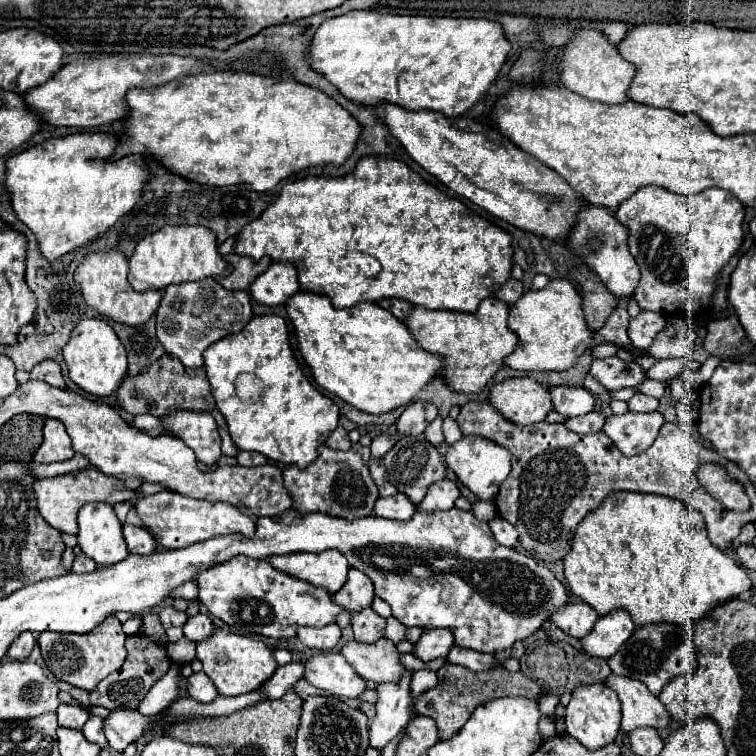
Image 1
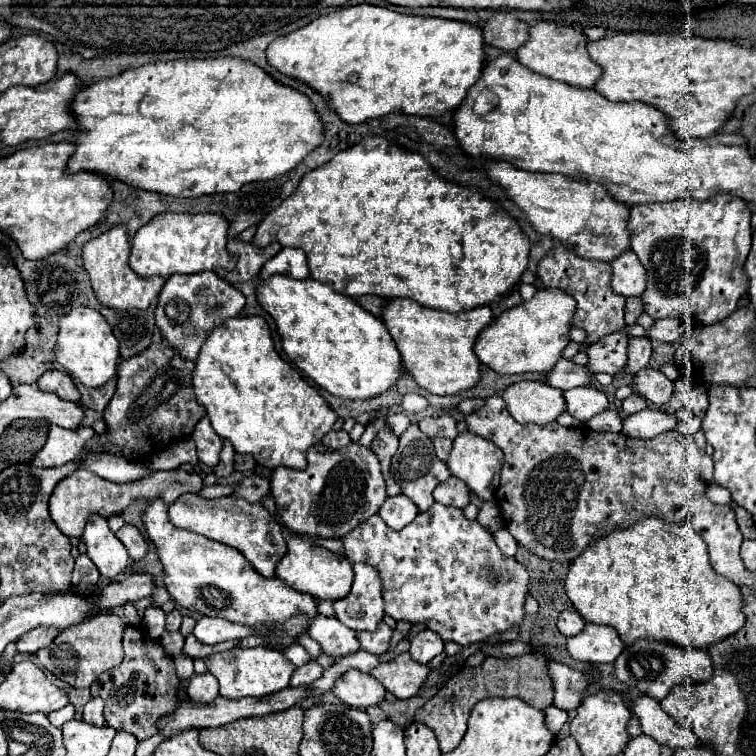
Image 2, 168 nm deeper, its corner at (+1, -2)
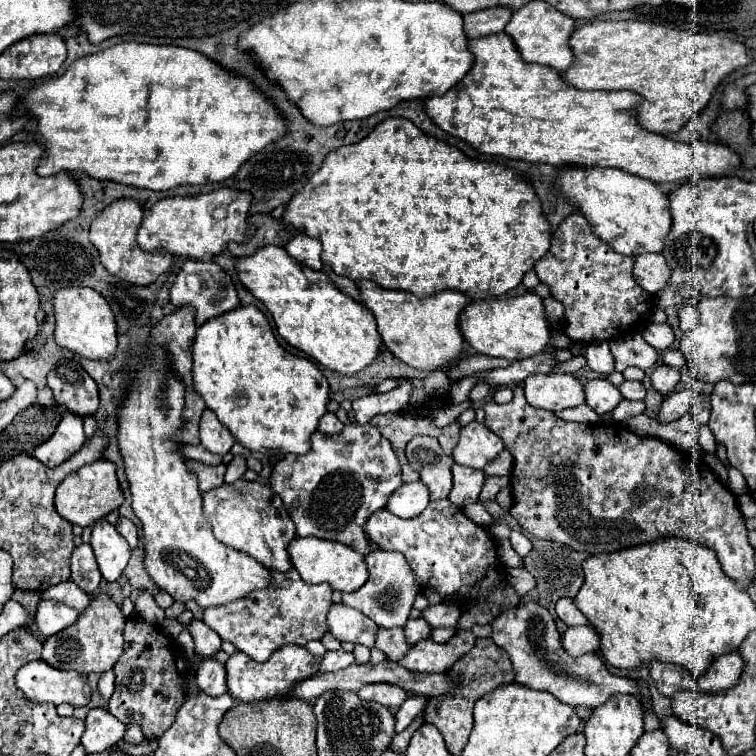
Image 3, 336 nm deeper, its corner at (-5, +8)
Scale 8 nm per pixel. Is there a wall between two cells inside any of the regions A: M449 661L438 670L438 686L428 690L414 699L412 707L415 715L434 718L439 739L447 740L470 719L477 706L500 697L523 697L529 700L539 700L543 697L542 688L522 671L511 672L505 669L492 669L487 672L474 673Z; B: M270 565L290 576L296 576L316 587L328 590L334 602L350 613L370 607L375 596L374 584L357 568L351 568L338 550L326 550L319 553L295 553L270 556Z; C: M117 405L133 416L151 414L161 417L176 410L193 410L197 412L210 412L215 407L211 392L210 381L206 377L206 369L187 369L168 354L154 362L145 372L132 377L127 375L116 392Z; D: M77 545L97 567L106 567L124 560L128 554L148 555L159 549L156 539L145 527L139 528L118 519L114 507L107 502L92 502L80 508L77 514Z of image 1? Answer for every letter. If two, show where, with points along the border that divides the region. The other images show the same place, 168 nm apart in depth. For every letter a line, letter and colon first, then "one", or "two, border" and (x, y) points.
A: one
B: two, border (351, 569), (347, 572), (345, 581), (331, 594)
C: one
D: two, border (124, 522), (122, 524), (122, 534), (129, 553)

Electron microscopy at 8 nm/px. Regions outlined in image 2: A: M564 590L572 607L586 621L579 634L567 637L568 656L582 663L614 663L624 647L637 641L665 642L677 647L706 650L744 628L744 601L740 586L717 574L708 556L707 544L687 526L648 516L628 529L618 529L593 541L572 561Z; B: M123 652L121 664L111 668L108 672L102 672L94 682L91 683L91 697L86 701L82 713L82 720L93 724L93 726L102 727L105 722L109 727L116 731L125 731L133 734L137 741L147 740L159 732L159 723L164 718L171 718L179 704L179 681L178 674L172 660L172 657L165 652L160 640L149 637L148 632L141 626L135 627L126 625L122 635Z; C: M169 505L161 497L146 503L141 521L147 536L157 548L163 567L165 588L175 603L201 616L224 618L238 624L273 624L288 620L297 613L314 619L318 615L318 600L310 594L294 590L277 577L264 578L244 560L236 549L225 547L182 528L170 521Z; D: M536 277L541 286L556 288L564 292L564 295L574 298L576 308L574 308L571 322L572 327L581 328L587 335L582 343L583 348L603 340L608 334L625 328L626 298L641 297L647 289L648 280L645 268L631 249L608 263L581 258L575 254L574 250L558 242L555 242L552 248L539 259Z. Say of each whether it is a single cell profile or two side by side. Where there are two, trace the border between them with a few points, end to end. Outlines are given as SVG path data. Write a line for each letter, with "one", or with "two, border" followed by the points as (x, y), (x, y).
A: two, border (586, 623), (610, 625), (624, 646)
B: two, border (91, 697), (98, 695), (103, 700), (103, 719), (105, 721)
C: one
D: two, border (610, 263), (610, 285), (616, 293), (621, 294), (625, 299)

